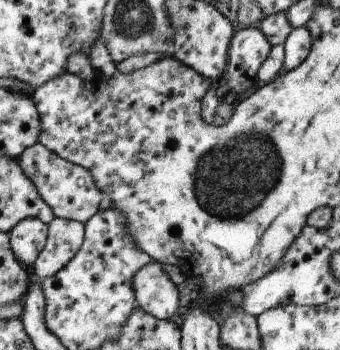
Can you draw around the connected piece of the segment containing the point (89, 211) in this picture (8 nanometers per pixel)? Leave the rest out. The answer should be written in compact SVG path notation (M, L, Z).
M38 142L25 149L17 160L24 173L28 174L28 179L36 185L38 195L43 197L52 209L55 218L86 223L99 212L103 194L96 187L96 181L92 179L92 173L88 173L88 169L62 159Z

